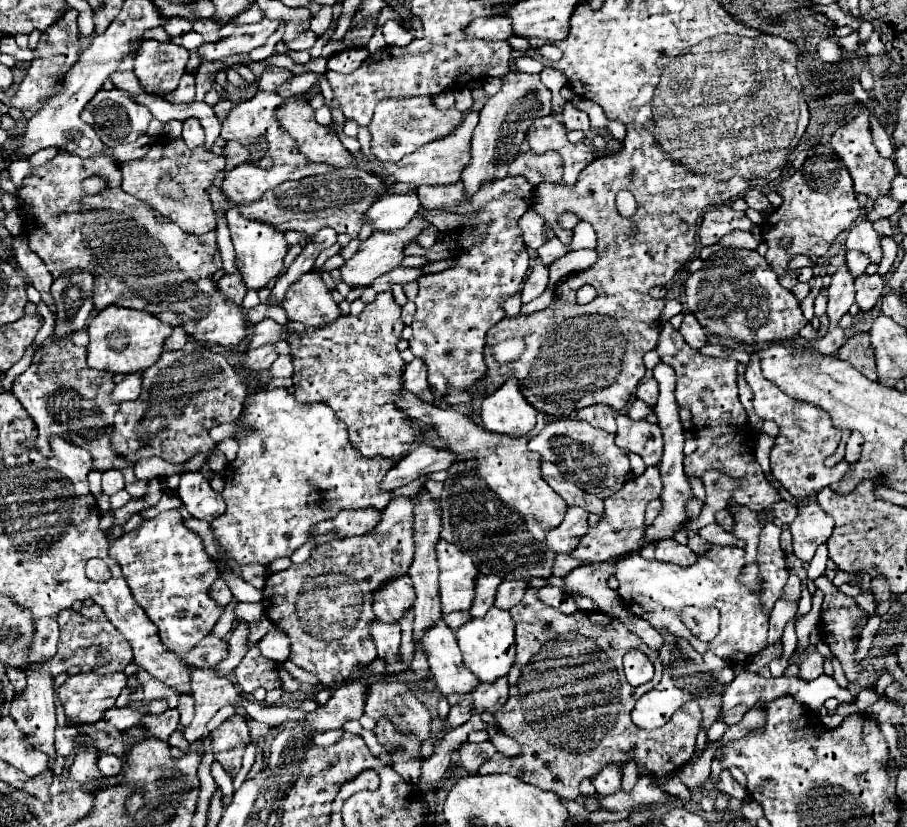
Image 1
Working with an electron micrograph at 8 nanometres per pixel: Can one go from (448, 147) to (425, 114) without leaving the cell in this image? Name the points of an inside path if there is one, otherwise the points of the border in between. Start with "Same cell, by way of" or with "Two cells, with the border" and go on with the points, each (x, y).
Two cells, with the border (379, 160), (386, 163), (397, 163), (420, 147), (447, 137), (459, 127), (459, 124), (463, 121), (464, 113)

